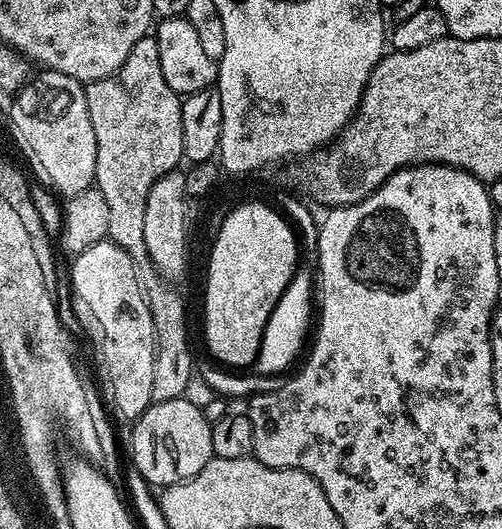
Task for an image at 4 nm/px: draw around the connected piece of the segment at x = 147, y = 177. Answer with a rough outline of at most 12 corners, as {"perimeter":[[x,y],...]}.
{"perimeter":[[147,35],[85,86],[107,238],[154,328],[152,402],[195,376],[186,305],[144,244],[182,155],[182,97]]}

